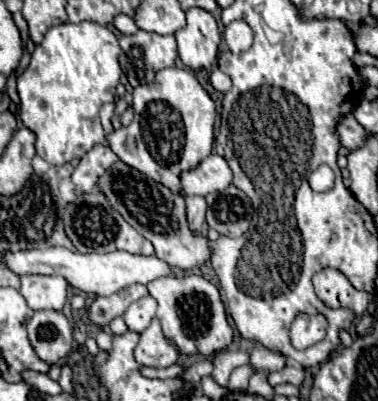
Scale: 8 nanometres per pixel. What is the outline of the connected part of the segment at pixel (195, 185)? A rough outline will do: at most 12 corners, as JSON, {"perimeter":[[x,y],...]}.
{"perimeter":[[218,154],[180,174],[186,196],[208,196],[232,184]]}

